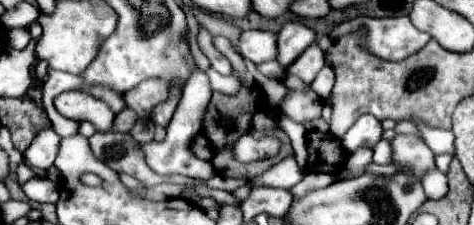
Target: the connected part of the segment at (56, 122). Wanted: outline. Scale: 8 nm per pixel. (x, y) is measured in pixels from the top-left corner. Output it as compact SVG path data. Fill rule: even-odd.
M45 105L45 111L47 111L49 119L53 121L53 129L55 129L55 133L59 133L61 137L69 137L69 135L75 135L75 133L77 133L79 125L77 125L75 121L63 119L63 117L57 113L57 109L55 109L53 105Z

